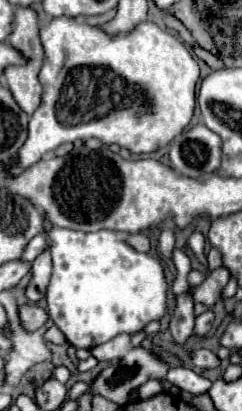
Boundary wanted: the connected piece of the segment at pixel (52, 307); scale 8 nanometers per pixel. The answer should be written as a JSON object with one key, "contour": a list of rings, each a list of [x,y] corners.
{"contour":[[[52,228],[48,234],[38,234],[28,242],[28,250],[20,258],[36,258],[44,246],[48,244],[54,260],[54,270],[48,286],[48,314],[52,322],[62,330],[66,340],[76,348],[94,348],[98,344],[108,342],[110,338],[126,332],[134,334],[140,332],[148,322],[162,318],[166,312],[166,280],[162,264],[152,258],[150,254],[136,252],[130,248],[118,232],[112,230],[96,230],[96,232],[78,232],[78,230],[64,230]]]}

